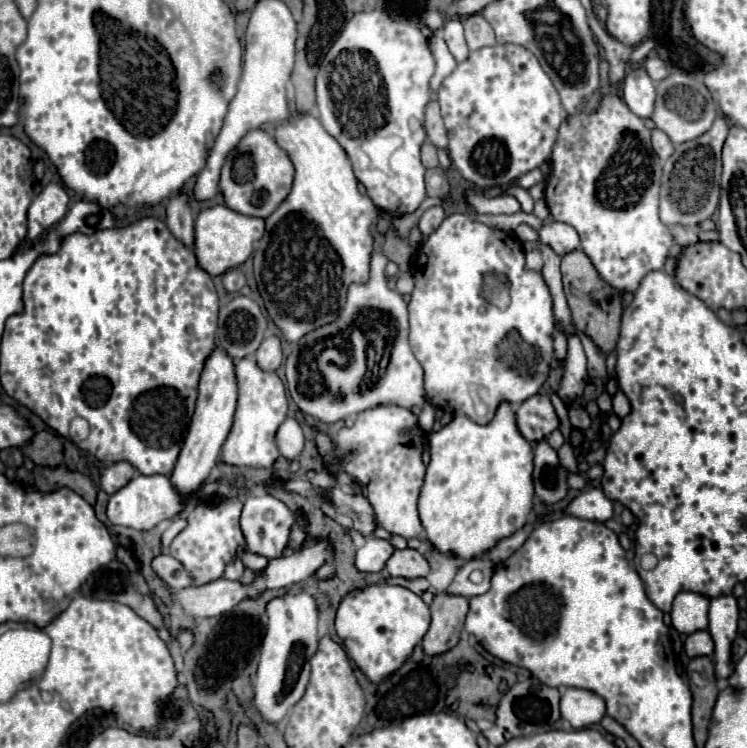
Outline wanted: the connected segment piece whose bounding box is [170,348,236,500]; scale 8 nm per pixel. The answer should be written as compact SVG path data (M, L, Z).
M216 348L208 360L206 366L202 370L202 378L200 378L200 388L198 388L198 400L196 400L196 412L192 416L188 434L184 438L180 456L176 460L176 466L170 474L172 486L176 488L176 492L180 492L180 496L184 496L184 500L188 500L188 496L196 496L196 488L200 488L200 484L204 484L216 464L216 458L220 454L220 448L232 428L232 416L234 416L234 408L236 408L236 374L234 374L234 360L220 348Z

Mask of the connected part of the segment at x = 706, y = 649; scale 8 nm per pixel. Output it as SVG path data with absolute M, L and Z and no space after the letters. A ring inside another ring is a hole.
M708 630L694 632L694 634L690 634L690 636L686 638L684 650L686 650L688 658L696 658L696 656L712 656L712 652L714 652L712 636L708 634Z

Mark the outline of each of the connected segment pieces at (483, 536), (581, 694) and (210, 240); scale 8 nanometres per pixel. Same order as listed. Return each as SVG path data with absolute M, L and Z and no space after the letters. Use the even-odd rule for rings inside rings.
M502 402L494 420L478 426L468 416L454 416L454 420L438 432L430 434L430 464L426 466L424 486L418 498L418 514L434 552L460 560L484 556L498 540L520 530L532 512L532 446L516 428L516 418L510 404Z
M568 688L560 700L562 718L566 718L572 728L586 728L598 724L606 714L604 698L592 690Z
M212 206L198 214L196 218L196 258L200 268L204 268L210 276L224 274L226 270L242 264L252 254L252 246L264 234L264 220L254 216L244 216L226 206Z

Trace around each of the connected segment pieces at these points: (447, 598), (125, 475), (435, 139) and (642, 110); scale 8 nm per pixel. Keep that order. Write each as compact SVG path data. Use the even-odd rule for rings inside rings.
M442 592L434 596L430 610L432 624L422 640L422 648L428 656L438 656L452 650L458 644L468 612L468 598Z
M116 462L112 466L106 466L100 472L100 486L102 486L102 490L106 494L114 494L122 486L126 486L132 476L134 476L134 466L132 464L128 464L128 462Z
M430 100L426 106L426 116L424 116L424 128L428 134L428 140L436 146L436 148L446 148L448 146L448 138L446 138L446 128L440 116L440 106L436 100Z
M644 68L630 70L622 82L622 100L640 118L650 118L654 112L656 86Z

